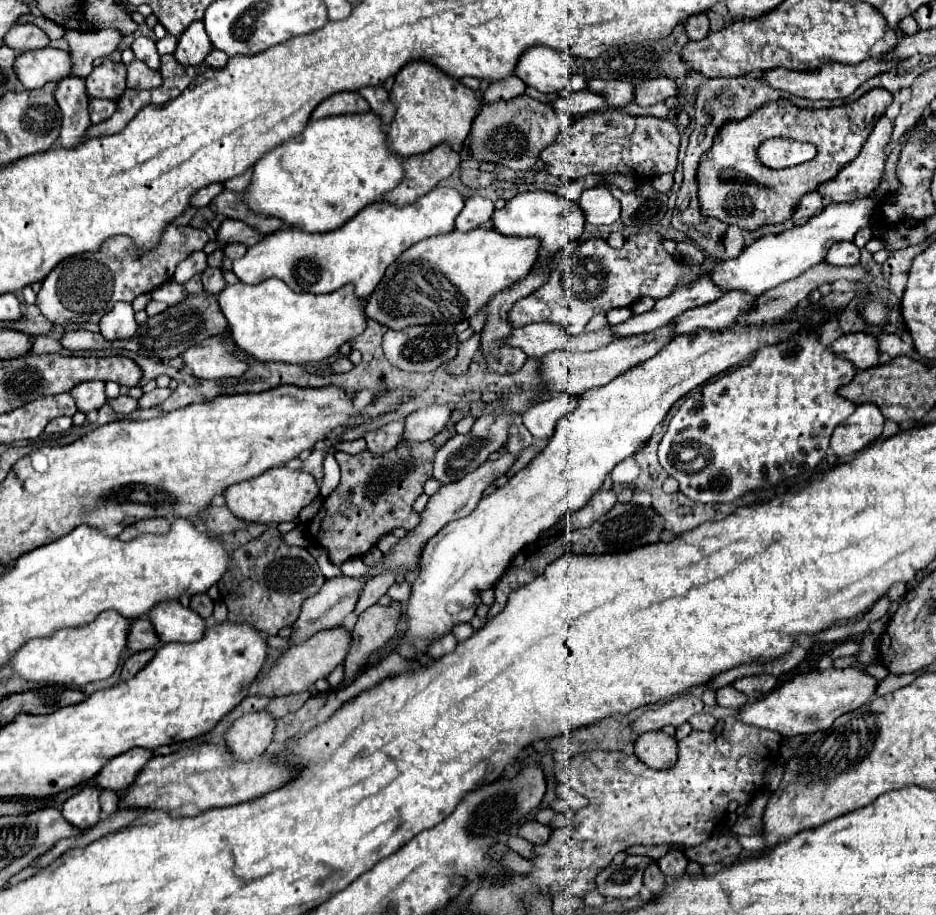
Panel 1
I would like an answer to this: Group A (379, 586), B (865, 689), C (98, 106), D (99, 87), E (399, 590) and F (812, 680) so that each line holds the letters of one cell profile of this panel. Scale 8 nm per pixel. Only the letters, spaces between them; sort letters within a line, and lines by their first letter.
A
B F
C
D
E

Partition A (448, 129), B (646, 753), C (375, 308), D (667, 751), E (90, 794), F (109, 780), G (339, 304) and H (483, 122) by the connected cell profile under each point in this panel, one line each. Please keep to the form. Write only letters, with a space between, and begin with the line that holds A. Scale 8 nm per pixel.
A
B D
C
E
F
G
H

